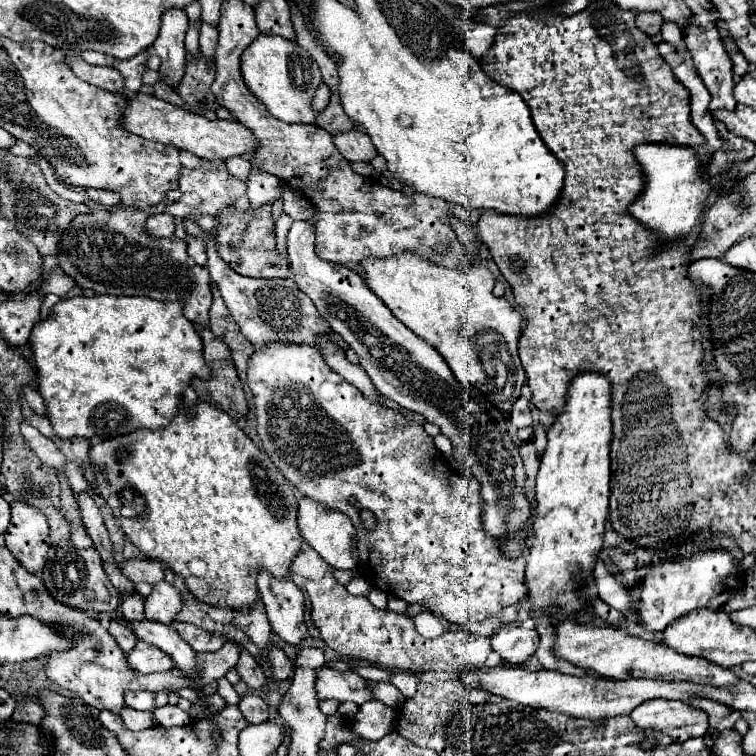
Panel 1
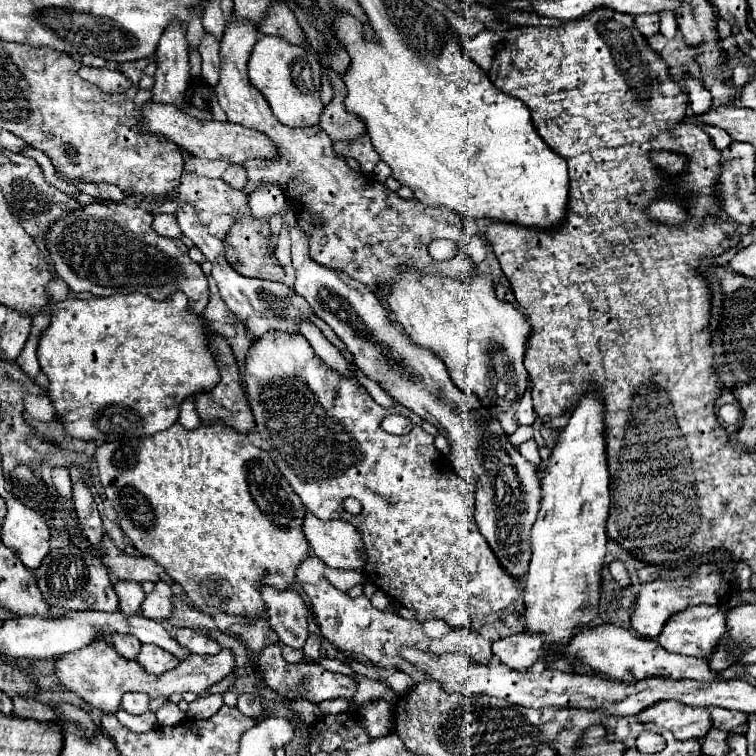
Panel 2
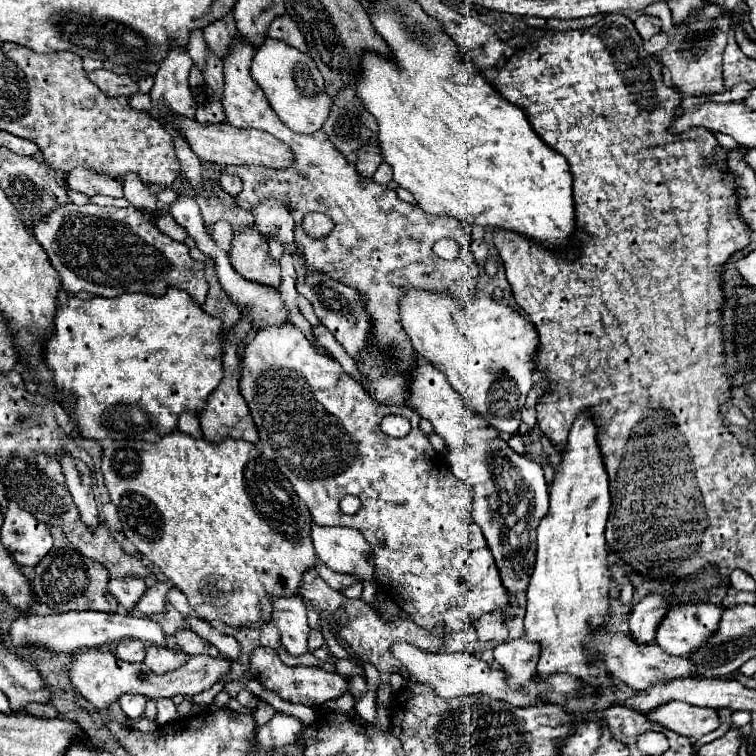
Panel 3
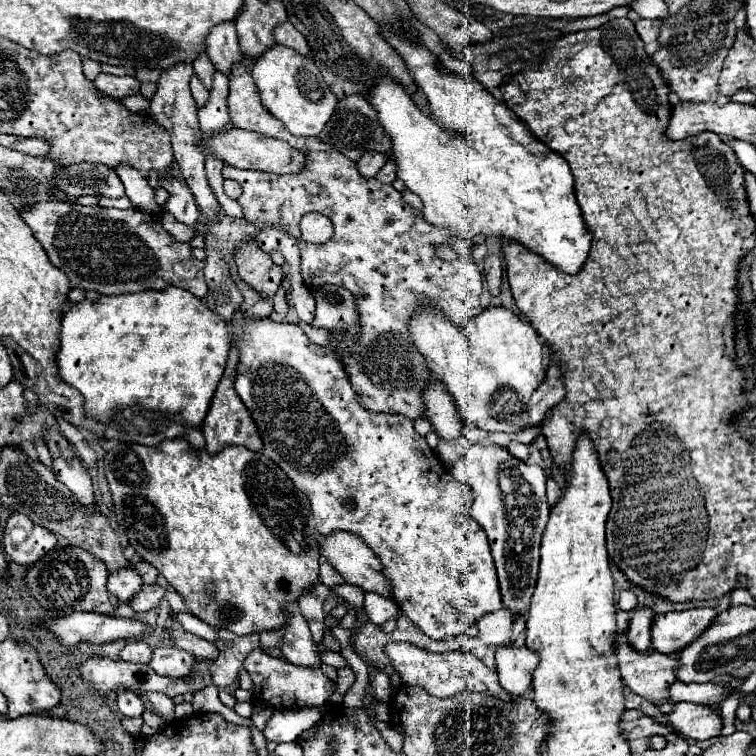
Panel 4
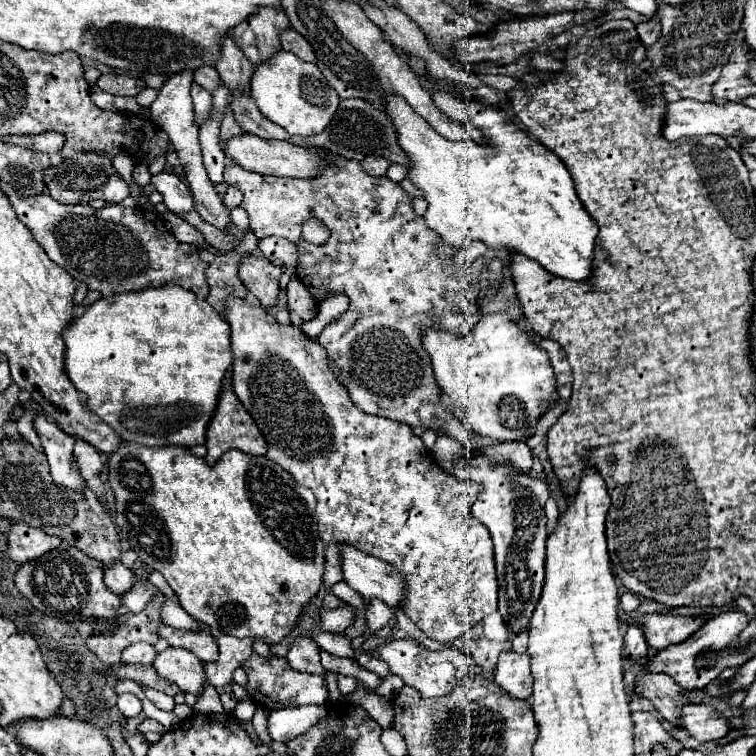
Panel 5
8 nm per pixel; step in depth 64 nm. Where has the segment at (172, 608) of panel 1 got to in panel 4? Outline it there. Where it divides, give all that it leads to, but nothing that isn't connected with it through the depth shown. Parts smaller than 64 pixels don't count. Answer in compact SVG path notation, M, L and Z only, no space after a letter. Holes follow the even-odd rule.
M144 584L142 590L136 592L134 598L130 600L130 606L134 612L146 612L150 608L156 608L164 594L166 594L166 590L158 584Z

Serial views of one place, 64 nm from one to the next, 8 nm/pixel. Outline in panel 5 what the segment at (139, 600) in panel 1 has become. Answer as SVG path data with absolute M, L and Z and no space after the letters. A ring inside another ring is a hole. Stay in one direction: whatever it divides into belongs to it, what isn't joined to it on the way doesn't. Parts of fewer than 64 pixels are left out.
M114 562L112 566L104 566L104 584L116 592L118 596L122 596L122 592L126 592L126 588L134 586L136 576L132 570L128 570L122 562Z

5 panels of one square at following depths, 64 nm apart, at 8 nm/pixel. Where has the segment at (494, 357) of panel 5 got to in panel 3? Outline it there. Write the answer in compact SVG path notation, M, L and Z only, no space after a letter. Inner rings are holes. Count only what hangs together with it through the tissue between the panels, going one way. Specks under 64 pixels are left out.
M408 290L406 296L400 300L400 318L402 318L402 326L404 326L406 334L408 334L410 340L412 340L414 350L416 350L422 358L426 358L426 362L434 364L440 372L446 374L450 386L452 386L452 388L462 396L462 400L466 402L468 414L472 414L472 416L480 414L480 418L482 418L488 426L498 428L498 430L502 430L502 432L508 432L508 434L516 434L516 432L518 432L518 428L520 428L520 424L522 424L522 420L520 420L520 410L522 410L524 404L526 404L526 394L528 394L528 392L532 390L532 386L534 386L534 374L536 374L534 358L536 358L536 352L538 352L538 334L536 334L536 328L534 328L534 324L532 324L530 320L526 320L522 314L518 314L518 312L512 310L510 306L500 306L494 298L490 298L490 296L488 296L486 292L482 292L482 290L476 292L474 302L466 304L466 310L460 308L458 302L452 300L452 298L446 296L446 294L430 294L430 292L414 292L414 290ZM502 380L514 380L514 388L496 388L496 384L500 384Z

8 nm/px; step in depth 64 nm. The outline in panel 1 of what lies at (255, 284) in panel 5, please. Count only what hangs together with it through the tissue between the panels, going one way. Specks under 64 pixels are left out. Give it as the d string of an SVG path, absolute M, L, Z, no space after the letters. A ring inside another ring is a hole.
M264 206L260 210L248 210L240 212L238 208L230 208L222 212L220 226L214 232L214 238L218 240L218 254L222 260L236 270L242 276L252 278L290 278L292 272L276 252L276 234L274 234L274 222L270 214L270 206Z

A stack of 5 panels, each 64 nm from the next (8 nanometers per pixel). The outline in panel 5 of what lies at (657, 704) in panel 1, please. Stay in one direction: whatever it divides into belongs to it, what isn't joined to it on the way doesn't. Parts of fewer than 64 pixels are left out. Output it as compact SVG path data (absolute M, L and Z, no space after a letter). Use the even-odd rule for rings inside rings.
M686 704L682 724L700 742L720 740L730 730L730 722L708 704Z

